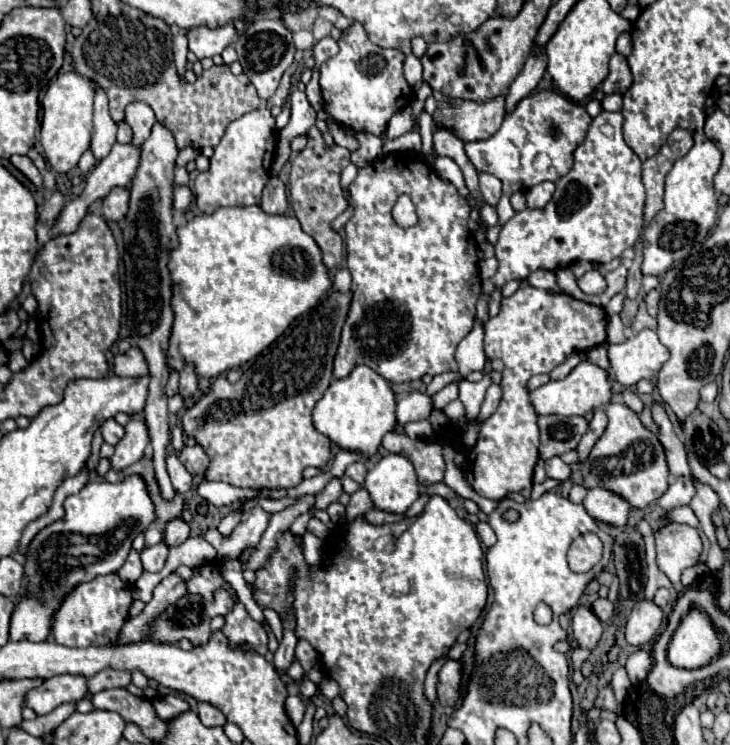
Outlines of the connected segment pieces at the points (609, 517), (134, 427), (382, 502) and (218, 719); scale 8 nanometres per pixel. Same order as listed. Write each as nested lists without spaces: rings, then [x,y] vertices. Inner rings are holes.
[[[588,488],[584,508],[592,518],[612,526],[624,526],[630,512],[630,504],[616,492],[608,492],[608,488]]]
[[[140,412],[130,414],[130,422],[124,426],[126,434],[124,438],[116,444],[116,452],[110,458],[112,468],[116,470],[124,470],[130,464],[138,462],[144,454],[146,454],[146,446],[148,446],[148,426],[144,424],[144,416]]]
[[[402,454],[384,456],[368,472],[364,488],[378,510],[394,514],[404,514],[420,494],[412,462]]]
[[[198,702],[198,716],[204,726],[222,726],[226,722],[226,716],[208,702]]]

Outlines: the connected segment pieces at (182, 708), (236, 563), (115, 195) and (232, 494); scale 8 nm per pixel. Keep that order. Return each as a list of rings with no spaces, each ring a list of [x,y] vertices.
[[[166,694],[166,696],[158,696],[152,700],[154,708],[156,708],[156,714],[162,718],[162,720],[174,720],[176,716],[184,714],[190,710],[190,704],[176,696],[176,694]]]
[[[230,560],[230,562],[228,562],[228,566],[226,566],[222,572],[224,572],[226,580],[228,580],[228,582],[236,588],[236,594],[240,596],[240,600],[244,602],[244,606],[246,606],[246,608],[250,608],[250,616],[252,616],[254,620],[258,620],[258,622],[262,622],[262,624],[266,626],[266,630],[268,630],[268,634],[270,634],[268,650],[270,650],[270,652],[274,652],[274,650],[278,648],[278,642],[276,642],[276,638],[272,636],[272,632],[270,632],[268,624],[264,622],[264,614],[262,614],[262,610],[258,608],[258,604],[254,602],[254,598],[252,598],[250,590],[246,588],[246,582],[244,582],[244,578],[242,578],[242,564],[240,564],[240,560]]]
[[[124,186],[112,188],[112,192],[104,198],[104,204],[102,204],[104,218],[120,222],[128,212],[128,198],[130,198],[130,192]]]
[[[204,480],[200,486],[198,486],[198,494],[212,502],[214,506],[232,506],[244,498],[254,498],[256,496],[256,490],[250,490],[250,488],[234,488],[230,484],[224,484],[224,482],[208,482]]]

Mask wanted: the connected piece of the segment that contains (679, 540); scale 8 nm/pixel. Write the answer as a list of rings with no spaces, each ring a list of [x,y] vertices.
[[[666,524],[656,532],[658,568],[670,578],[672,584],[680,584],[680,576],[686,568],[696,566],[702,540],[696,528],[686,524]]]

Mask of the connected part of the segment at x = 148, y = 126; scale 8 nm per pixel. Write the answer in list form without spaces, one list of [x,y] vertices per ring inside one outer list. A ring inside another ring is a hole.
[[[134,102],[134,104],[126,106],[126,118],[124,118],[124,122],[134,132],[132,134],[132,144],[142,146],[142,142],[150,136],[156,118],[154,118],[154,112],[152,112],[150,106],[146,106],[142,102]]]

